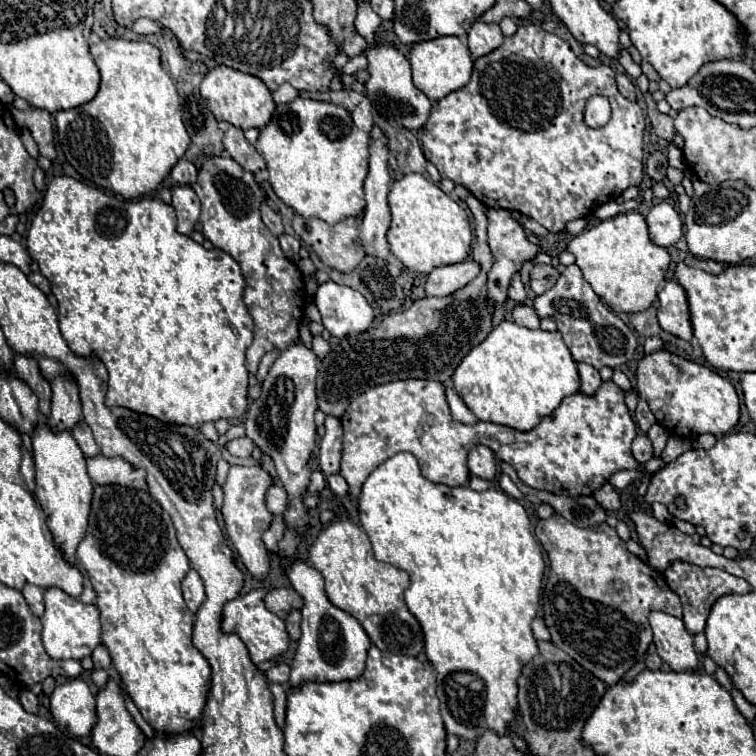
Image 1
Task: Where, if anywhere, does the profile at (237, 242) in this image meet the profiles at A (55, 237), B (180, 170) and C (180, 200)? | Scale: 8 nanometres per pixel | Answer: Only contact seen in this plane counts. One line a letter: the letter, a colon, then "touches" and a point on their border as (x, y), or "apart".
A: touches (243, 302)
B: touches (197, 175)
C: touches (199, 200)

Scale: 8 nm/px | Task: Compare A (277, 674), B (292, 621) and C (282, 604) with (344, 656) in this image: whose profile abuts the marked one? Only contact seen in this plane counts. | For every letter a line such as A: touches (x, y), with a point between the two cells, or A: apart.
A: touches (289, 673)
B: touches (300, 625)
C: touches (299, 595)

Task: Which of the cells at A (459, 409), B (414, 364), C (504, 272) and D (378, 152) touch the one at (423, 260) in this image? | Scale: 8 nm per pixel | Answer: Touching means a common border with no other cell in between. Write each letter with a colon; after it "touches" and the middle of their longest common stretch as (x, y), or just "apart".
A: apart
B: touches (472, 228)
C: apart
D: touches (390, 219)

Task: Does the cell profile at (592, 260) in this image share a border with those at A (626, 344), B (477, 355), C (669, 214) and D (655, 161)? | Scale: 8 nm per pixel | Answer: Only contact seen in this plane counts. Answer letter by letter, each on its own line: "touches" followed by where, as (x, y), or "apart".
A: touches (595, 291)
B: apart
C: touches (650, 235)
D: apart

